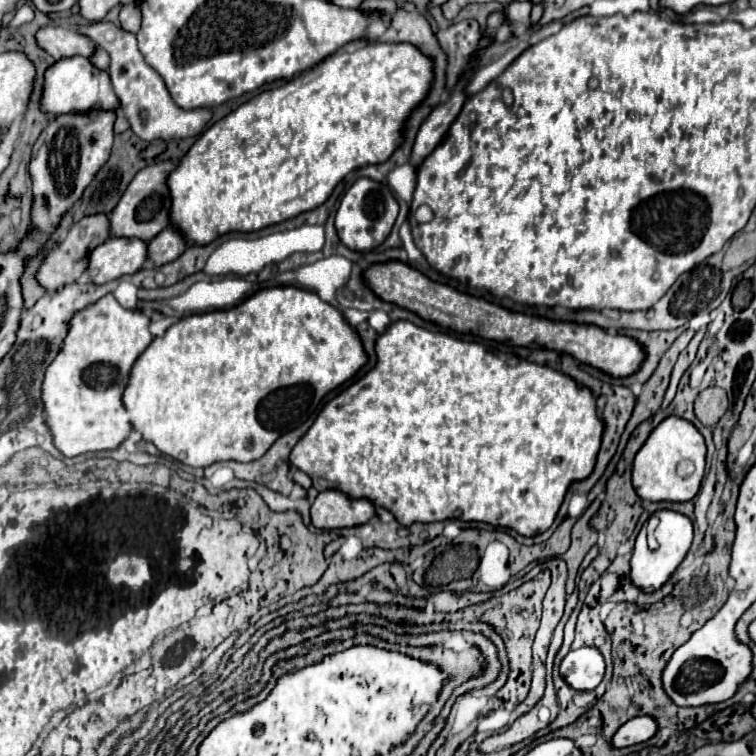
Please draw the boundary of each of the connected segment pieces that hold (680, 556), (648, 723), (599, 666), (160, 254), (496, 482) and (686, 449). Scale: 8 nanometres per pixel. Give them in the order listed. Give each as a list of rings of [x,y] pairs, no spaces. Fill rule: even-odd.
[[[663,509],[657,513],[657,517],[659,517],[659,525],[655,529],[655,537],[659,541],[659,547],[655,551],[651,551],[647,547],[645,529],[640,530],[635,549],[633,549],[633,557],[631,557],[631,583],[635,587],[639,587],[643,593],[659,591],[667,583],[667,579],[675,573],[679,563],[685,559],[685,555],[691,547],[691,541],[693,541],[693,523],[685,515],[681,515],[677,511]]]
[[[649,715],[633,717],[625,725],[619,727],[619,731],[613,737],[613,747],[629,747],[643,741],[649,741],[657,733],[657,721]]]
[[[595,647],[569,651],[561,661],[561,675],[577,691],[595,689],[605,675],[605,659]]]
[[[167,227],[165,231],[161,231],[161,235],[157,235],[157,239],[149,241],[149,261],[155,267],[161,267],[175,261],[185,251],[185,247],[187,243],[183,235],[177,229]]]
[[[395,321],[391,323],[375,341],[375,353],[377,363],[373,369],[369,369],[361,379],[353,381],[345,391],[335,395],[317,415],[309,431],[297,441],[293,447],[289,461],[299,471],[307,473],[313,481],[313,487],[317,491],[323,489],[335,489],[349,499],[369,499],[373,505],[385,507],[395,515],[399,523],[405,523],[405,527],[421,521],[421,523],[433,523],[433,521],[445,521],[445,519],[459,519],[459,521],[483,521],[489,525],[509,527],[525,537],[539,535],[547,531],[563,503],[565,491],[573,481],[585,479],[591,475],[595,467],[595,457],[601,445],[603,435],[603,423],[595,409],[595,397],[593,393],[583,387],[579,389],[577,383],[567,377],[565,373],[559,373],[551,367],[529,363],[525,359],[517,359],[515,355],[507,353],[495,353],[485,351],[485,345],[463,341],[457,337],[451,337],[447,333],[433,333],[423,327],[417,327],[409,321]]]
[[[669,415],[663,419],[643,443],[643,447],[635,455],[633,463],[633,487],[641,499],[647,501],[689,501],[697,495],[703,471],[705,471],[705,439],[699,429],[677,415]],[[681,461],[691,461],[693,471],[687,477],[677,473],[677,465]]]

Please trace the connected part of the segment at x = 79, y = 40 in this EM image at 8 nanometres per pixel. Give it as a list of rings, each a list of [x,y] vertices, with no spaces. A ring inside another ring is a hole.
[[[53,25],[41,27],[35,33],[35,41],[53,59],[63,59],[63,57],[73,57],[73,55],[89,57],[95,49],[91,39],[87,39],[85,35],[69,27],[53,27]]]

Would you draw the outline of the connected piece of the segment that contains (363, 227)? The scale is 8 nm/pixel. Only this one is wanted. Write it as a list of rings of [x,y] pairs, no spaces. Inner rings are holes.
[[[361,177],[349,187],[345,197],[341,199],[341,205],[335,215],[335,229],[337,229],[341,243],[347,245],[349,249],[371,251],[387,239],[387,235],[397,219],[397,213],[399,213],[399,205],[393,197],[393,193],[389,191],[389,187],[385,183]]]

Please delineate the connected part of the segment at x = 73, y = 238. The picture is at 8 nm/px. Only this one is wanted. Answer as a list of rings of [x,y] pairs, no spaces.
[[[89,215],[89,217],[81,219],[79,223],[75,223],[69,229],[69,235],[65,237],[65,241],[57,241],[55,247],[41,261],[41,267],[37,271],[39,285],[47,291],[55,291],[61,285],[75,283],[85,273],[85,267],[87,267],[87,261],[89,261],[89,251],[93,251],[93,247],[101,245],[107,239],[109,239],[109,219],[107,219],[107,215]]]

